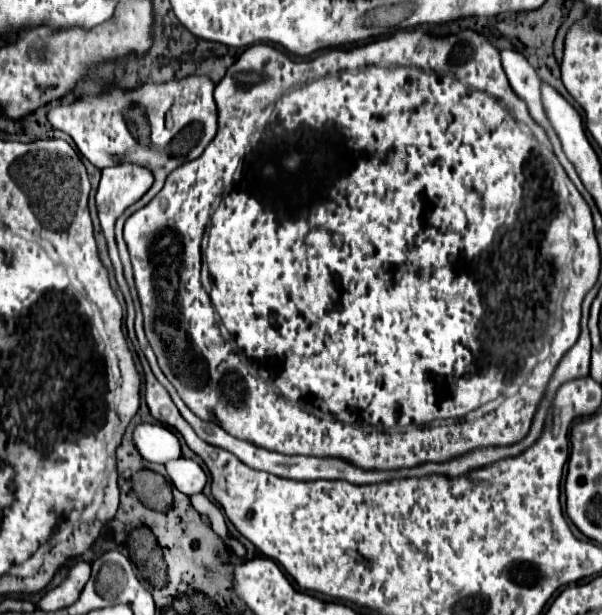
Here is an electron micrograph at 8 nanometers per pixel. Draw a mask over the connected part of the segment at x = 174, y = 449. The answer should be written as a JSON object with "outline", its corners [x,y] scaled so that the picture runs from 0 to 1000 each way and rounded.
{"outline":[[[233,689],[223,699],[223,719],[246,751],[276,754],[302,741],[296,709],[269,689]]]}

